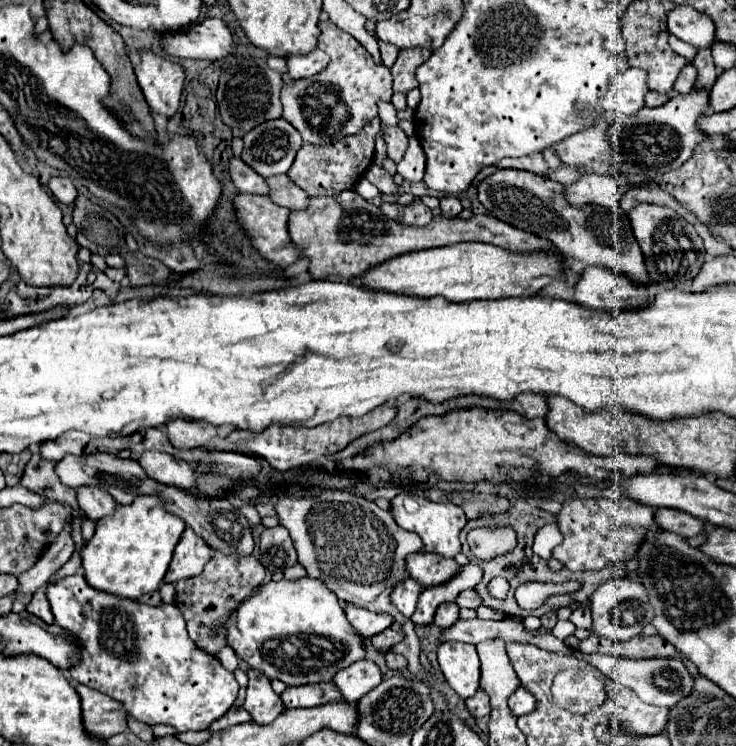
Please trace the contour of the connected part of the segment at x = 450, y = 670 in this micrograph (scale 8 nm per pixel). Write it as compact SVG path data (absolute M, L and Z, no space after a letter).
M444 642L438 648L438 664L448 686L462 698L474 696L480 682L480 664L474 644Z

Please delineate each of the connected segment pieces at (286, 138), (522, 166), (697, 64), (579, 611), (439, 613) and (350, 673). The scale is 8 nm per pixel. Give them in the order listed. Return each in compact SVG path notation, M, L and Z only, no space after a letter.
M284 118L270 120L244 134L242 160L260 176L284 174L294 162L302 138Z
M540 152L522 156L522 158L504 158L498 160L498 168L516 168L516 170L530 170L534 174L544 174L546 172L546 160Z
M710 48L698 50L698 54L692 60L692 64L698 70L698 76L696 76L696 82L694 82L694 90L706 90L706 92L710 92L714 80L718 78L716 68L714 68L714 60L712 60L712 54L710 54Z
M576 608L570 616L570 622L576 626L576 628L586 628L586 630L592 630L592 616L590 616L590 608Z
M450 602L450 604L440 604L438 606L438 610L436 610L436 616L434 616L434 624L438 626L438 628L448 628L450 624L454 624L456 620L458 620L458 606L454 604L454 602Z
M360 660L340 670L334 676L334 682L342 696L346 698L346 702L354 704L382 682L382 672L372 660Z

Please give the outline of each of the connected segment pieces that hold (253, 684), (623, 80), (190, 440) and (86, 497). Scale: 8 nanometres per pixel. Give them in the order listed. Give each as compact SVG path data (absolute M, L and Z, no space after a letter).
M248 670L248 688L246 688L246 702L244 702L244 710L250 712L252 722L256 724L270 724L282 710L284 704L280 700L278 694L274 694L274 690L270 688L270 680L256 670Z
M628 68L610 80L606 96L602 96L602 112L612 111L633 115L644 106L644 96L648 92L646 72L640 68Z
M170 420L166 424L166 436L174 446L204 446L208 440L216 436L216 428L206 422L192 422L192 420Z
M76 488L76 498L80 508L88 514L90 520L100 520L114 512L114 498L102 488Z

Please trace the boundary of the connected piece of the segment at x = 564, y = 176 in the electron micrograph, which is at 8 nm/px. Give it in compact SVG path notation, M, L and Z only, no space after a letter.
M562 166L558 172L552 172L550 174L550 178L552 180L558 180L560 184L572 184L574 180L578 180L582 174L580 172L576 172L574 168L568 168L568 166Z

